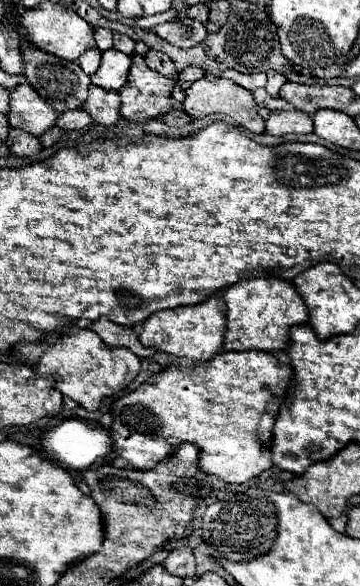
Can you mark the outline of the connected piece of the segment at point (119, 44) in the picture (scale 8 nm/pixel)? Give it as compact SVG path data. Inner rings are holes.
M114 31L114 49L122 51L126 55L132 55L134 53L134 41L128 35Z

